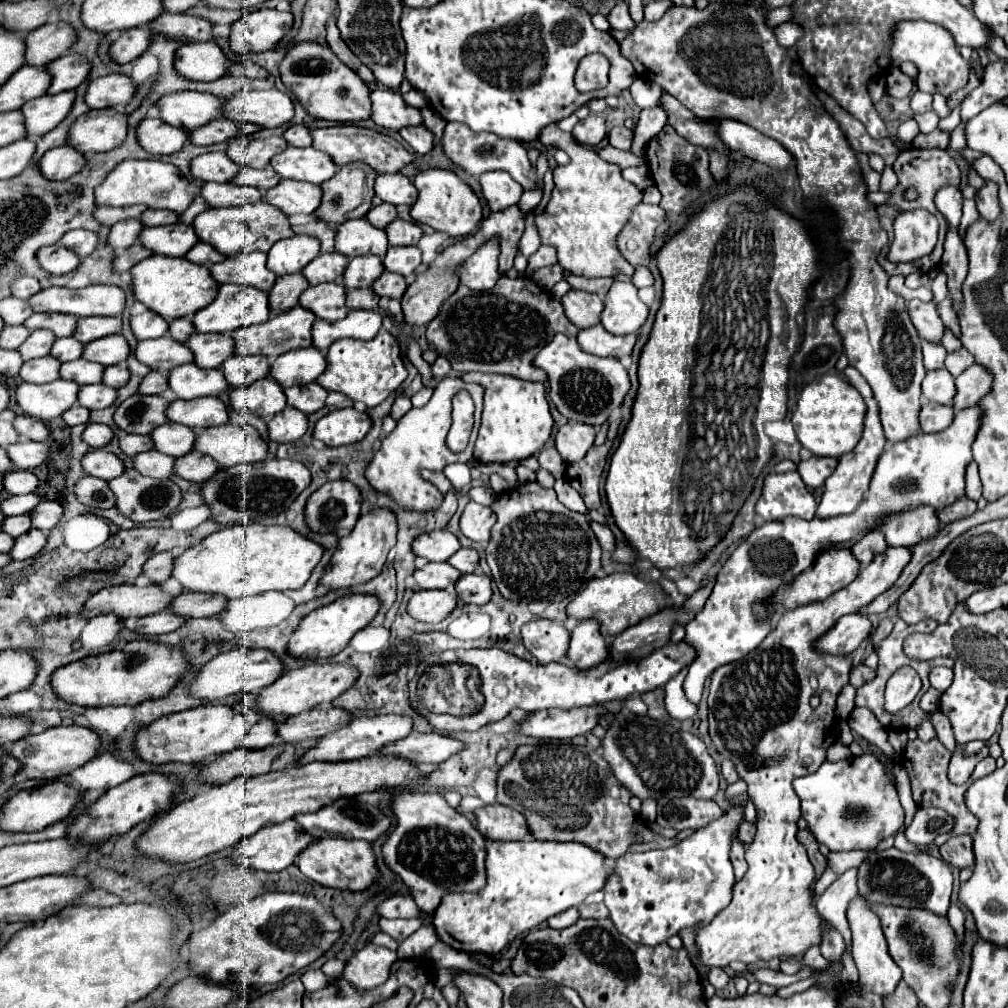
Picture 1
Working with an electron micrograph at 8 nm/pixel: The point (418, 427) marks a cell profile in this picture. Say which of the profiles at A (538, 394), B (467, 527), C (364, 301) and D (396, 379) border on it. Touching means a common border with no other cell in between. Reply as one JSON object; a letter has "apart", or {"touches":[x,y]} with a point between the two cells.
{"A":{"touches":[481,410]},"B":"apart","C":"apart","D":"apart"}

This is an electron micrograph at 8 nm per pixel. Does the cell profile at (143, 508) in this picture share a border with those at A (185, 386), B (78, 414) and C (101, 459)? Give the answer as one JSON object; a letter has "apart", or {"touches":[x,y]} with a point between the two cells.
{"A":"apart","B":"apart","C":{"touches":[116,476]}}

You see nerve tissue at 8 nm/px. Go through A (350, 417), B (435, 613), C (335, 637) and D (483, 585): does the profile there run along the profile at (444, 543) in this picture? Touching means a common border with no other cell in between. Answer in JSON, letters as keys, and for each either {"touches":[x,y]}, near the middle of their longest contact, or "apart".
{"A":"apart","B":"apart","C":"apart","D":"apart"}

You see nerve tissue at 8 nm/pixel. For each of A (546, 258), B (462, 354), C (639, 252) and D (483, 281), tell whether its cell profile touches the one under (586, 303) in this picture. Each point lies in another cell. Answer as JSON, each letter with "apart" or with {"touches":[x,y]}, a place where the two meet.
{"A":"apart","B":{"touches":[567,317]},"C":"apart","D":"apart"}

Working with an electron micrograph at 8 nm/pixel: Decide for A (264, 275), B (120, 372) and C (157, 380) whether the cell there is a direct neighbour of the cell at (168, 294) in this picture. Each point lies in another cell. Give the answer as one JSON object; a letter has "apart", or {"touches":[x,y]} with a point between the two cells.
{"A":{"touches":[213,276]},"B":"apart","C":"apart"}

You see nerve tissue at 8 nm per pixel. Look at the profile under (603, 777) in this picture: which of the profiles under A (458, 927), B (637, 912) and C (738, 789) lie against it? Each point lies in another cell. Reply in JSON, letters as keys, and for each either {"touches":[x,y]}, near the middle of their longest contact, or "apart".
{"A":{"touches":[575,841]},"B":{"touches":[635,852]},"C":"apart"}

